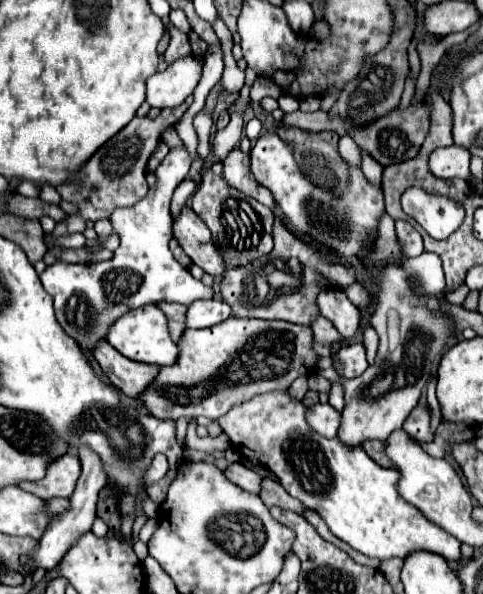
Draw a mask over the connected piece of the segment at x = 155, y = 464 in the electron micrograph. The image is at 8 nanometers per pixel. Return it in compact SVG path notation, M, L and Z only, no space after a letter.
M156 454L154 460L152 460L152 466L150 466L148 474L146 474L146 484L144 486L150 486L152 482L160 480L166 472L168 472L168 460L166 460L166 456L164 454Z

